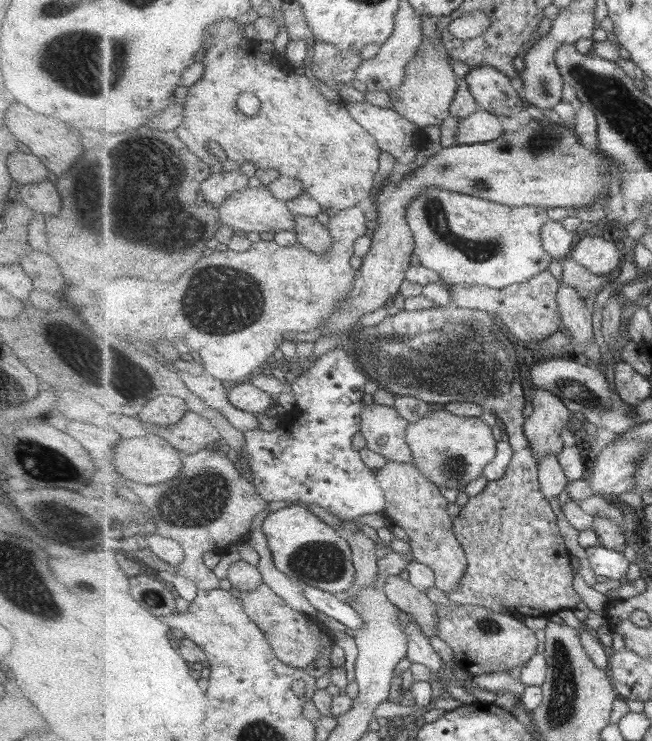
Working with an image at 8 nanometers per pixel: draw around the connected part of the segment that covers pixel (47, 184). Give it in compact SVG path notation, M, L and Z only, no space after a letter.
M44 180L38 184L21 185L18 191L23 203L33 213L56 215L61 212L59 194L51 181Z

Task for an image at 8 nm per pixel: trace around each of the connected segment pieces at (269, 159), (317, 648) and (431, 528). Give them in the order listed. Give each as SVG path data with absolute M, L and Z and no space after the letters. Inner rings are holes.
M236 19L216 24L207 40L213 40L205 56L207 70L205 76L189 88L185 116L175 129L179 138L189 144L189 148L199 159L211 167L219 165L217 156L209 150L209 144L217 142L226 153L227 163L231 165L240 167L255 163L259 169L277 169L282 175L301 180L305 192L313 196L323 210L338 208L340 211L364 206L379 179L379 156L382 148L372 133L351 116L346 103L327 100L307 76L299 71L285 70L279 65L280 55L275 51L264 53L257 50L257 44L247 39L243 27ZM244 92L254 93L261 98L259 114L250 117L239 110L237 100Z
M263 583L252 591L242 591L239 596L241 602L245 606L245 612L252 617L254 621L264 631L268 637L269 644L272 645L276 655L281 656L281 660L285 660L285 664L289 664L292 668L307 669L319 656L319 654L327 654L331 656L331 646L333 640L325 635L319 635L311 629L311 622L316 621L305 613L297 612L287 601L279 594L275 593L269 585Z
M388 461L377 472L377 480L388 497L383 514L409 535L408 543L414 560L435 571L436 588L445 594L457 590L461 586L461 578L467 572L469 561L464 546L454 532L453 517L448 512L450 503L447 498L414 463Z

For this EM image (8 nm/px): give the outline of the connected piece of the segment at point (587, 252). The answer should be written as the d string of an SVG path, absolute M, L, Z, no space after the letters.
M589 234L575 243L571 257L592 273L606 275L624 264L621 247L606 237Z

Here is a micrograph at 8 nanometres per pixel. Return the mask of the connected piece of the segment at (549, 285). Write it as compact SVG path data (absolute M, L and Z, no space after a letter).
M547 269L527 282L504 289L491 289L479 285L450 285L449 295L451 303L457 307L491 313L516 342L526 344L545 340L563 329L564 324L557 303L557 292L560 291L561 283Z

